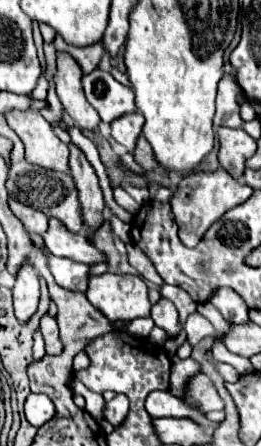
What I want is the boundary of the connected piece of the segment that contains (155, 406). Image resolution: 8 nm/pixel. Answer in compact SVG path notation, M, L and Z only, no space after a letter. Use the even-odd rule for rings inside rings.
M153 391L145 401L145 408L153 418L176 417L194 419L196 423L202 423L206 427L216 427L218 423L206 419L202 411L186 407L180 399L176 399L168 391Z

